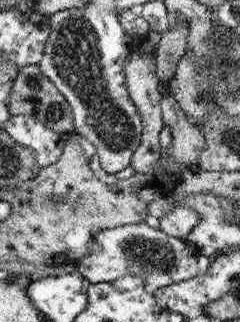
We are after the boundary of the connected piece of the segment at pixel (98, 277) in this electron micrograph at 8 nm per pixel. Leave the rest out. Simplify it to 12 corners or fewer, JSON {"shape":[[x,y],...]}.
{"shape":[[145,221],[98,233],[75,262],[92,284],[131,273],[152,295],[198,273],[187,239]]}

